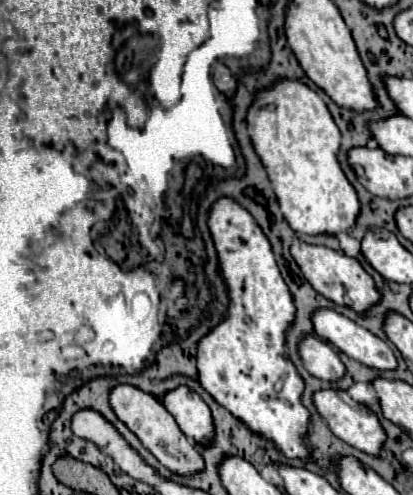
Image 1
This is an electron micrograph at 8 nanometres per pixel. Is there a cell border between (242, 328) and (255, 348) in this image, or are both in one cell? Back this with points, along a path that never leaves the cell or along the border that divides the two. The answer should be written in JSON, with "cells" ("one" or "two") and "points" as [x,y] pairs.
{"cells":"one","points":[[249,336]]}

